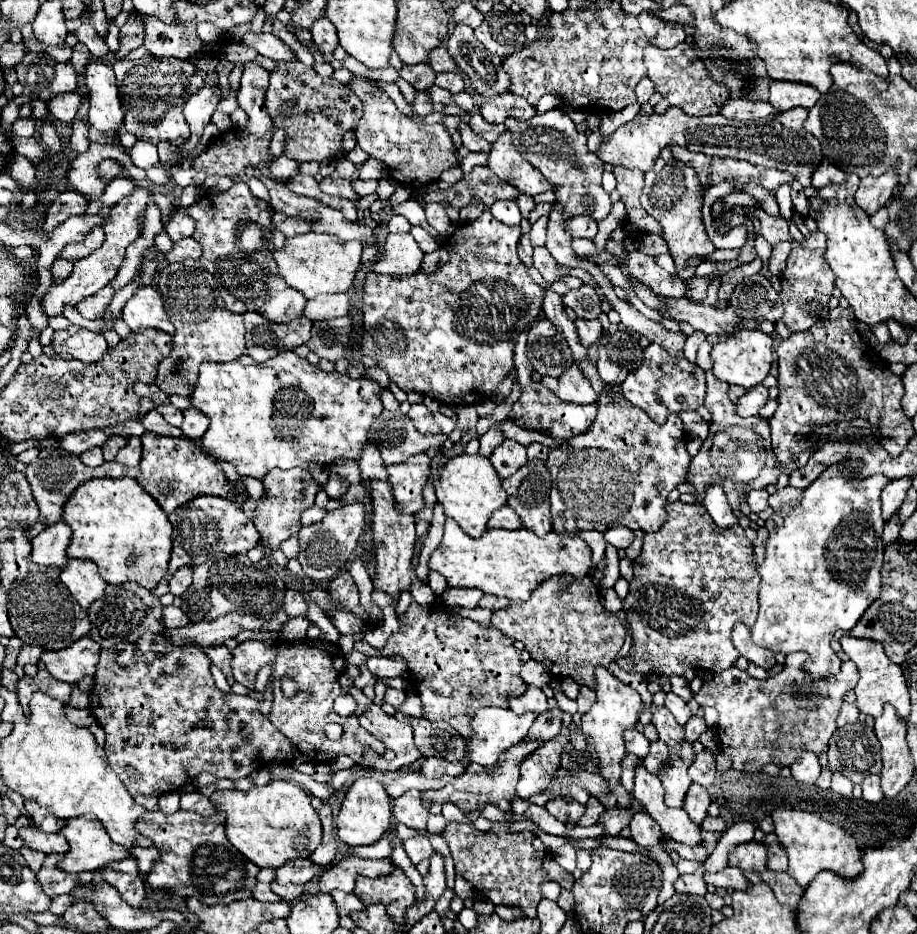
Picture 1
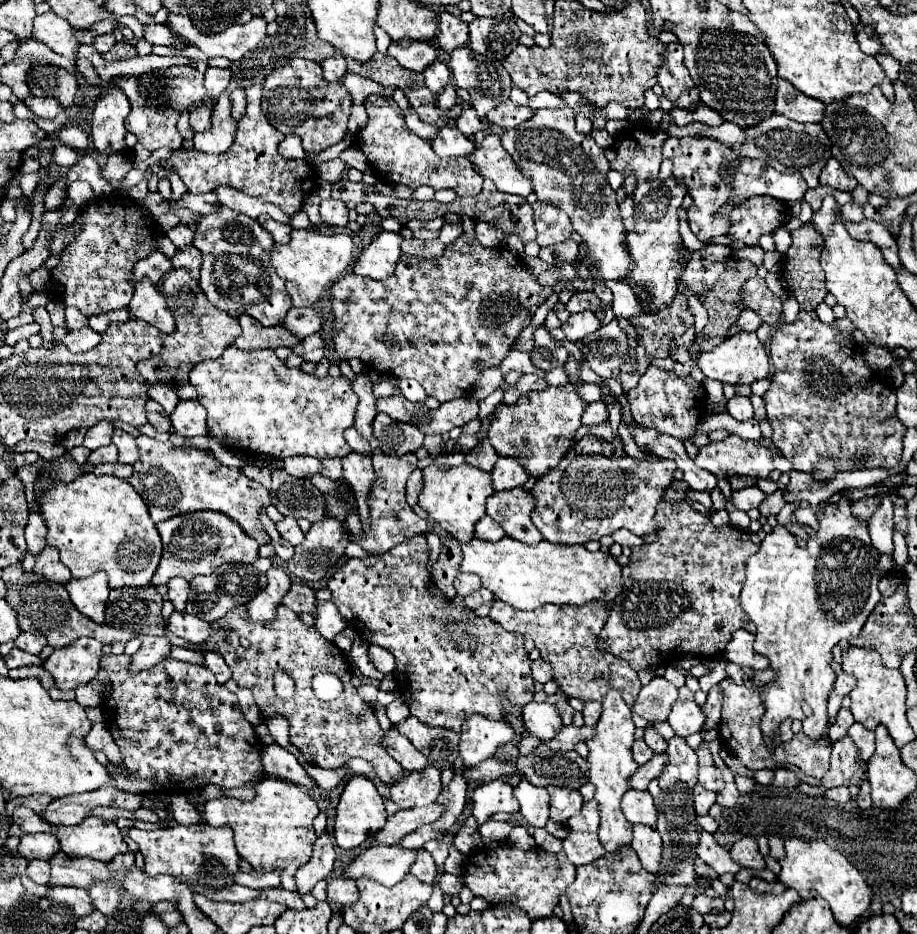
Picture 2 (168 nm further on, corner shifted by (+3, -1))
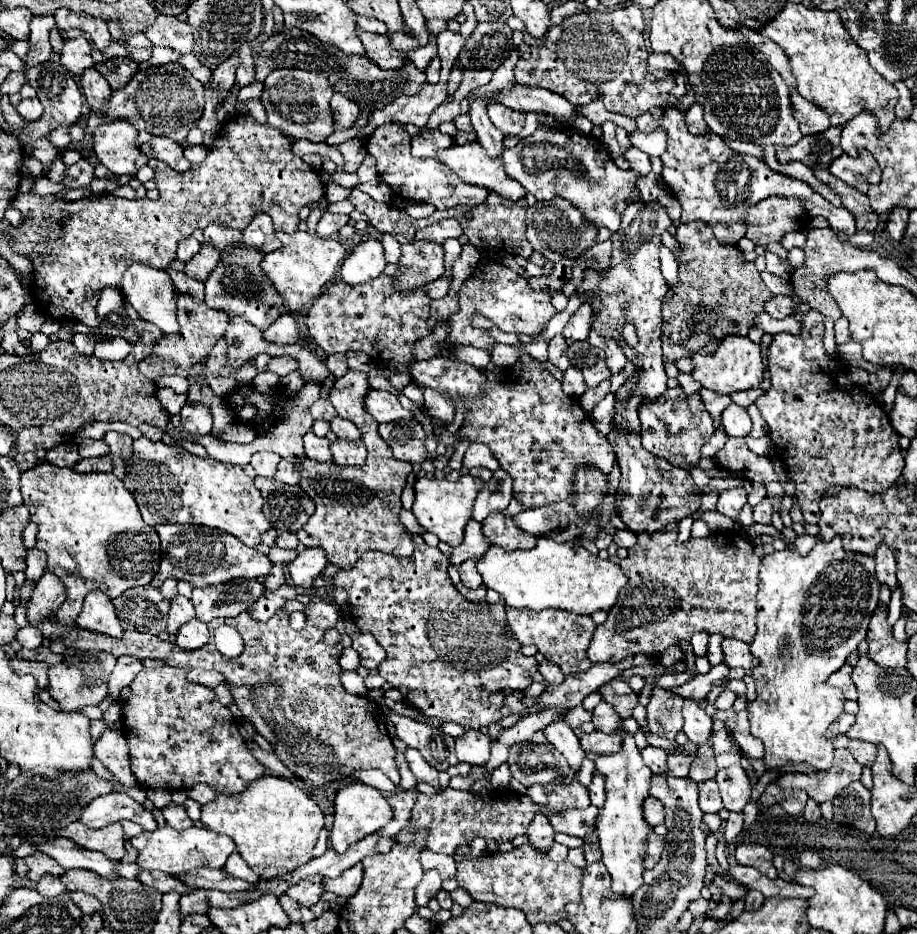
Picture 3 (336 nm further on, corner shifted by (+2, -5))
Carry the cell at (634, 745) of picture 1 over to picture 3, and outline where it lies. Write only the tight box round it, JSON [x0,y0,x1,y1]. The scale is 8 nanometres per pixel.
[641,746,667,774]

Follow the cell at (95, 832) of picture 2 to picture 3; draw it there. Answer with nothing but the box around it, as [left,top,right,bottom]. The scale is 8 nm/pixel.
[57,822,125,860]

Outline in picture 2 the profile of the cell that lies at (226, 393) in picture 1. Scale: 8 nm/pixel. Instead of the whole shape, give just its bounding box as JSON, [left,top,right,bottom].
[190,346,358,460]

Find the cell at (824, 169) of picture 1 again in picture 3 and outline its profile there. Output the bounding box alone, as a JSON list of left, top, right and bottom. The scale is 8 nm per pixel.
[829,152,881,194]

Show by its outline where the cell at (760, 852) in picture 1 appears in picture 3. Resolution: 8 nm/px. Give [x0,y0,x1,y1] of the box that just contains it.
[735,844,773,874]

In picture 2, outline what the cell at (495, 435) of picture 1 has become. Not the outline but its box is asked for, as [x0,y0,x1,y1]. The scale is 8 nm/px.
[466,440,498,472]

